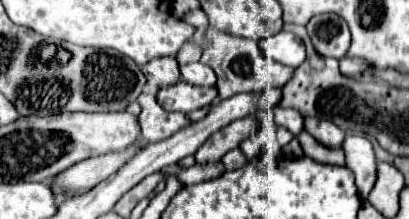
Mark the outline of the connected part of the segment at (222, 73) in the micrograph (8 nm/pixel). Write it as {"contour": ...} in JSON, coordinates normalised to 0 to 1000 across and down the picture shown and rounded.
{"contour":[[[521,119],[496,128],[496,164],[506,174],[511,210],[496,228],[491,283],[516,301],[531,338],[531,411],[535,447],[565,447],[584,420],[614,420],[614,411],[648,411],[653,393],[697,393],[697,374],[711,356],[716,311],[682,292],[672,274],[653,274],[648,247],[633,228],[633,201],[623,183],[575,174],[560,155],[545,155],[526,137]]]}

